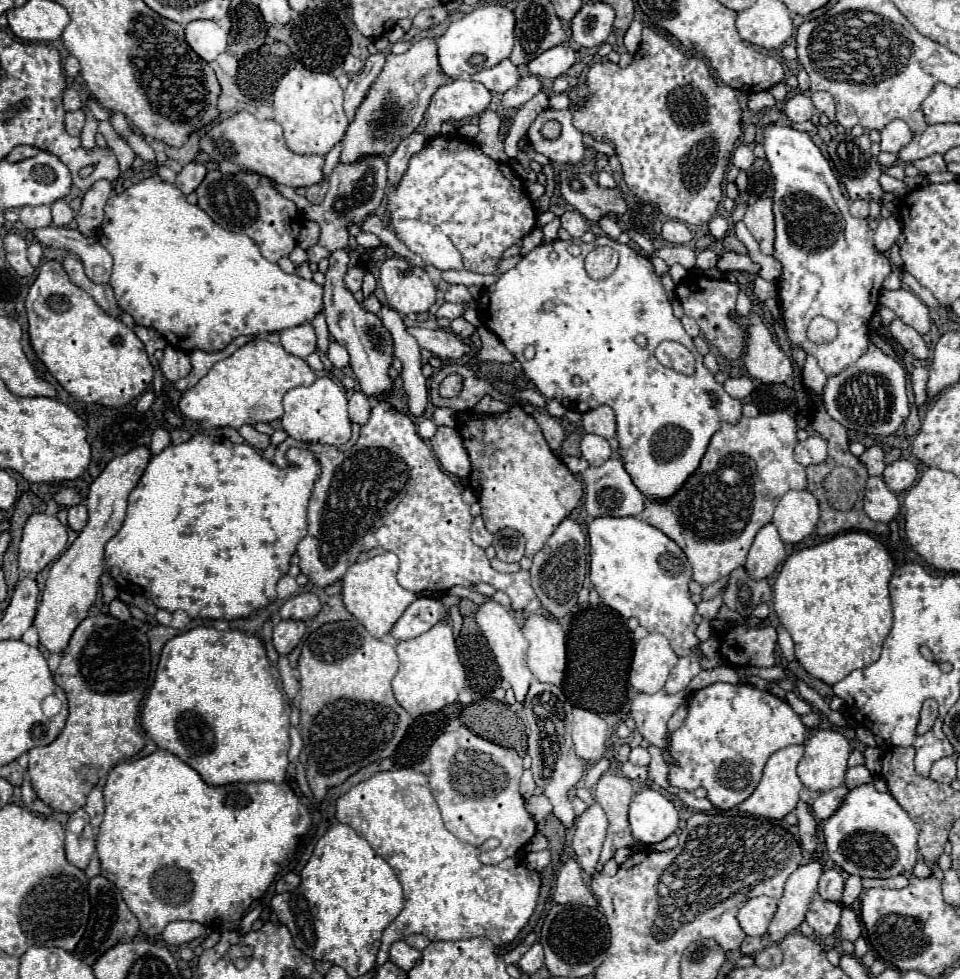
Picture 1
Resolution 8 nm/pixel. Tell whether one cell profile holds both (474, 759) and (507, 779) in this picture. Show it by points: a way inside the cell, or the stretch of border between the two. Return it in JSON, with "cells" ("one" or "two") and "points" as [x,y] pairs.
{"cells":"one","points":[[491,770]]}

